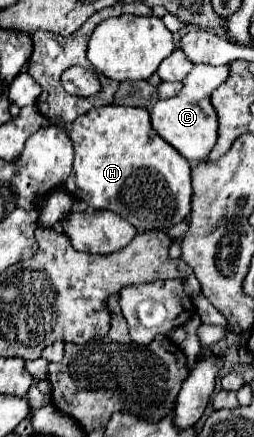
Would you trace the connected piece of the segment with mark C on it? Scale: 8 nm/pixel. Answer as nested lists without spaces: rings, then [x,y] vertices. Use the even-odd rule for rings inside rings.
[[[194,65],[194,69],[186,75],[184,87],[178,95],[172,99],[160,99],[152,111],[152,127],[154,131],[168,141],[172,147],[178,149],[180,155],[184,155],[188,161],[202,161],[208,157],[208,153],[214,149],[218,139],[218,115],[210,101],[212,91],[226,81],[228,65],[212,67],[212,65]]]

